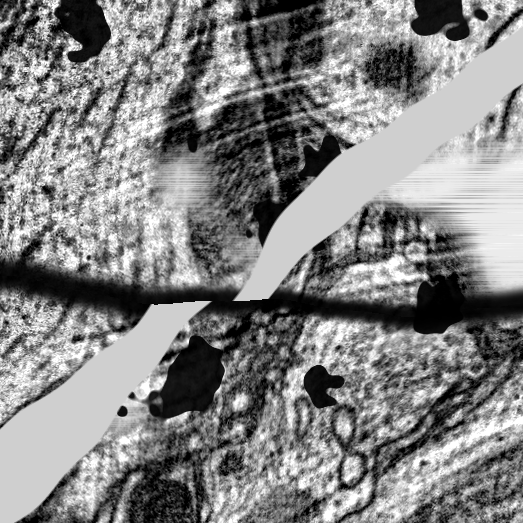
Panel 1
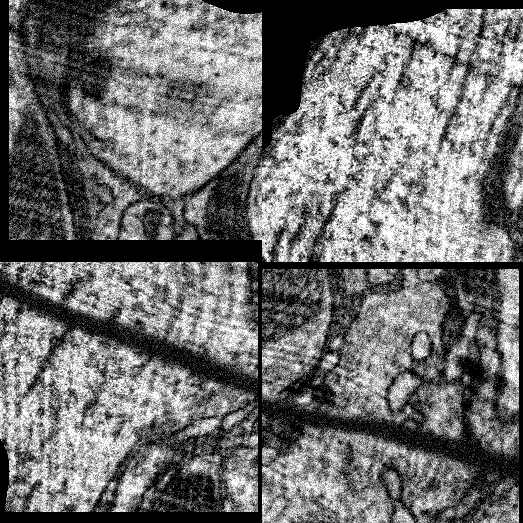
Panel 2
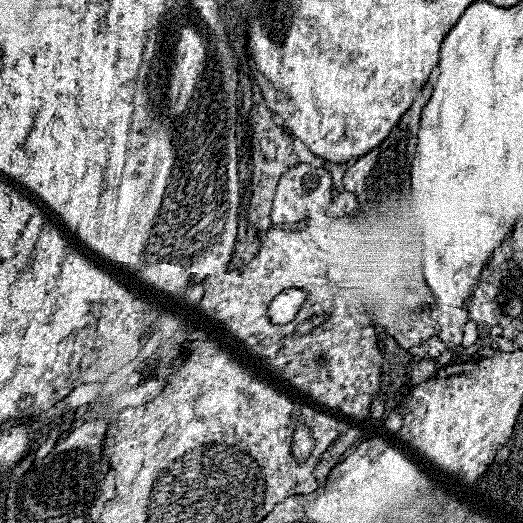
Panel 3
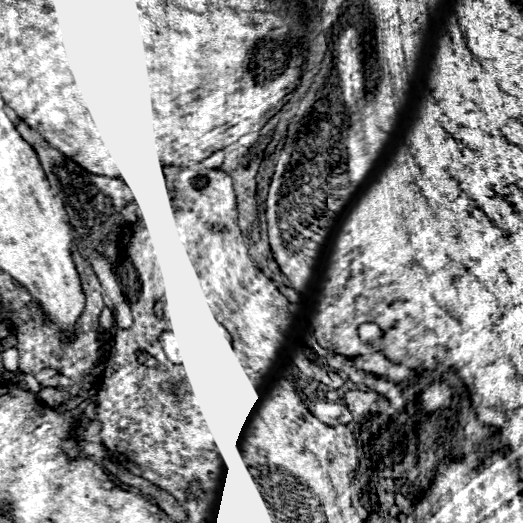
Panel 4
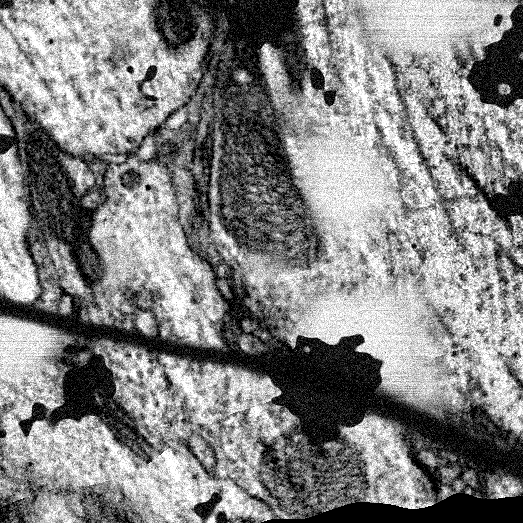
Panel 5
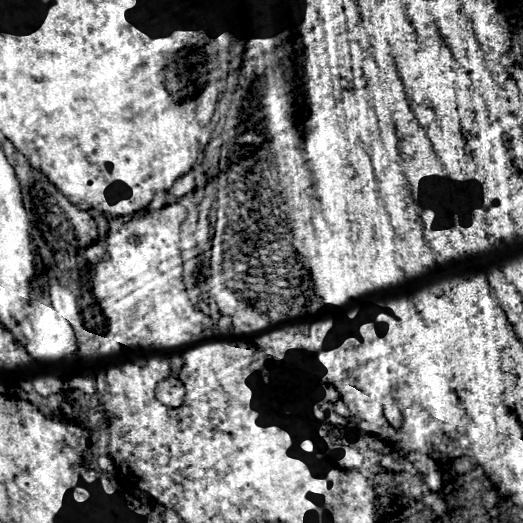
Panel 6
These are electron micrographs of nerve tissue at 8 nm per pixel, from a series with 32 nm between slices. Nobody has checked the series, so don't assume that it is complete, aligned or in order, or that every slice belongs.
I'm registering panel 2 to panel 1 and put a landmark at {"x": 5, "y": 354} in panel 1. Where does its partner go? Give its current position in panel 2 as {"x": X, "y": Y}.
{"x": 76, "y": 430}

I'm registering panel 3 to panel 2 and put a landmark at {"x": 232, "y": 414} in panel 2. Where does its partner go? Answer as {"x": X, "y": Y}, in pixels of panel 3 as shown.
{"x": 115, "y": 372}

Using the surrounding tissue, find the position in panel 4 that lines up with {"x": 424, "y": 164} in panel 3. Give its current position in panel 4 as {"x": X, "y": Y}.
{"x": 48, "y": 197}

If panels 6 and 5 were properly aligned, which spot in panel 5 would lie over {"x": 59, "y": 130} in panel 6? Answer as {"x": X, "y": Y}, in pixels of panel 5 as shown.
{"x": 53, "y": 74}

